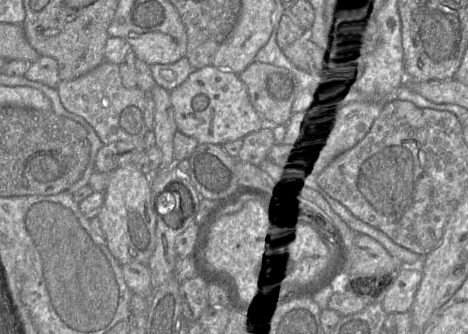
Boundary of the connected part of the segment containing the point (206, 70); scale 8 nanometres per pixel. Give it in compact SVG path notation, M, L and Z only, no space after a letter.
M213 65L195 69L182 84L170 91L170 102L177 130L195 138L198 143L223 145L239 138L242 139L266 126L266 121L252 105L247 88L239 75Z

